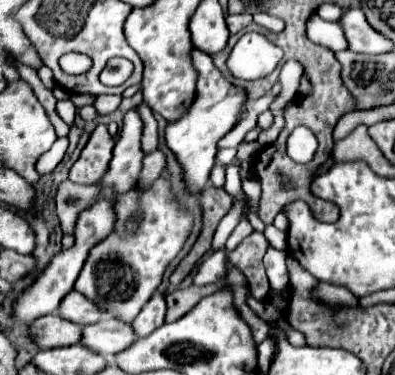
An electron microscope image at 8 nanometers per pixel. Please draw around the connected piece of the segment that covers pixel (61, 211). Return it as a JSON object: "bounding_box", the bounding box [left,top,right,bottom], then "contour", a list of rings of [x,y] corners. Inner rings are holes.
{"bounding_box":[56,179,194,321],"contour":[[[70,179],[62,181],[56,191],[56,215],[60,219],[60,227],[64,235],[74,235],[74,225],[78,215],[88,209],[92,203],[100,199],[112,199],[112,207],[116,213],[114,231],[94,245],[88,253],[88,259],[76,279],[74,289],[90,297],[98,307],[106,309],[120,321],[134,321],[142,305],[152,297],[152,293],[160,287],[162,277],[170,261],[180,253],[184,243],[190,237],[194,217],[184,205],[172,195],[170,183],[166,179],[156,179],[150,187],[140,189],[132,187],[126,193],[116,193],[106,185],[74,185]],[[70,195],[76,195],[76,203],[70,203]],[[134,215],[142,215],[136,231],[126,235],[126,223]]]}

